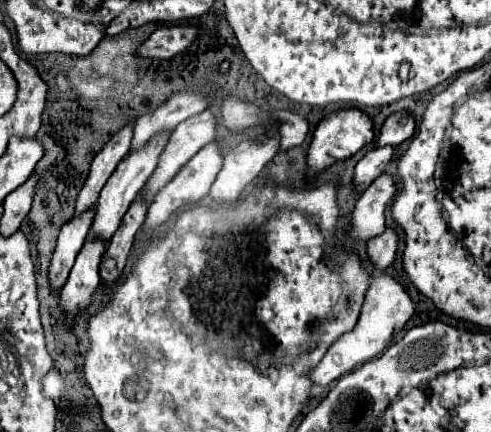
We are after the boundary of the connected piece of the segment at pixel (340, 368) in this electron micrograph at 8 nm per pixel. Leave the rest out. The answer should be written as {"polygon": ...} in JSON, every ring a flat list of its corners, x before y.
{"polygon":[[390,274,374,276,366,292,366,300,364,300,358,324,354,326,352,332,346,332,342,338,338,338,330,346,322,362,310,372,310,380,316,386,328,386,330,382,348,374,356,366,380,356,384,348,388,348,388,344,396,338,396,334,406,326,406,322,414,316,414,312,416,312,416,302,408,296,402,284,398,284]]}

